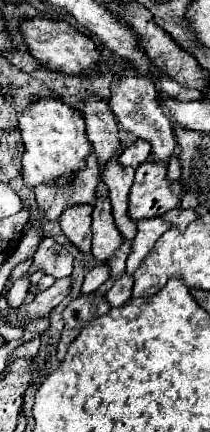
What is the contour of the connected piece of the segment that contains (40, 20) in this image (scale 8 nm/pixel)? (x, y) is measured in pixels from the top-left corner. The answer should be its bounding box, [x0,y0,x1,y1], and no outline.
[19,17,99,75]

